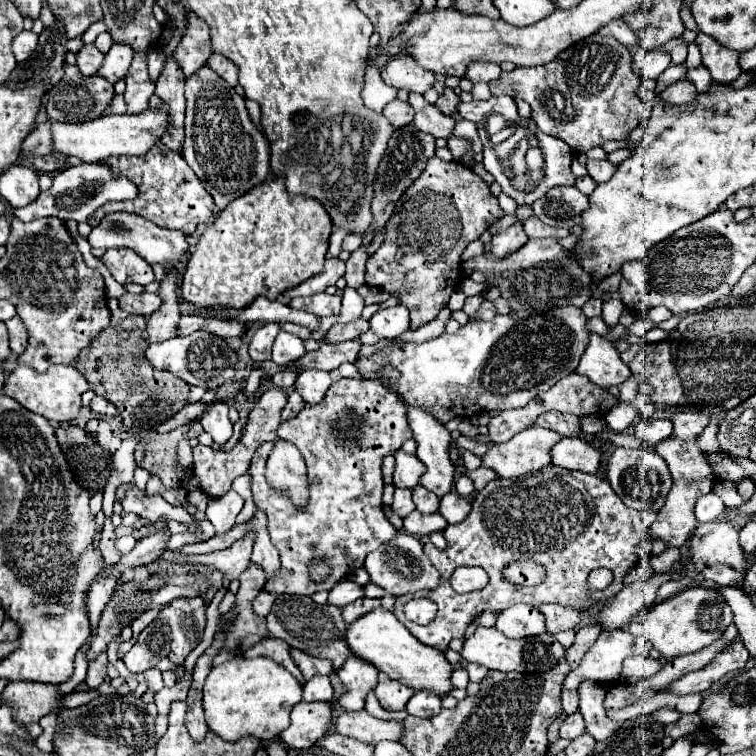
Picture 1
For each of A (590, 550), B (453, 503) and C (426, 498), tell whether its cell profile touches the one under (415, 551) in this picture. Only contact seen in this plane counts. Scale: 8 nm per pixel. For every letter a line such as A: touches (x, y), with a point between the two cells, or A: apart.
A: touches (434, 568)
B: apart
C: apart

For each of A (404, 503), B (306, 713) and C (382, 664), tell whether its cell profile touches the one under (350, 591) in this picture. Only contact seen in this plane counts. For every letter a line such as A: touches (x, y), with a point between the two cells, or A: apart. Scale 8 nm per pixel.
A: apart
B: apart
C: apart

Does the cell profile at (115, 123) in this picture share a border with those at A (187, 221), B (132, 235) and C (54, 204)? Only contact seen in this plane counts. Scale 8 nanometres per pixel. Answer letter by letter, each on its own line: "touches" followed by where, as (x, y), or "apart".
A: touches (132, 155)
B: apart
C: touches (91, 162)

